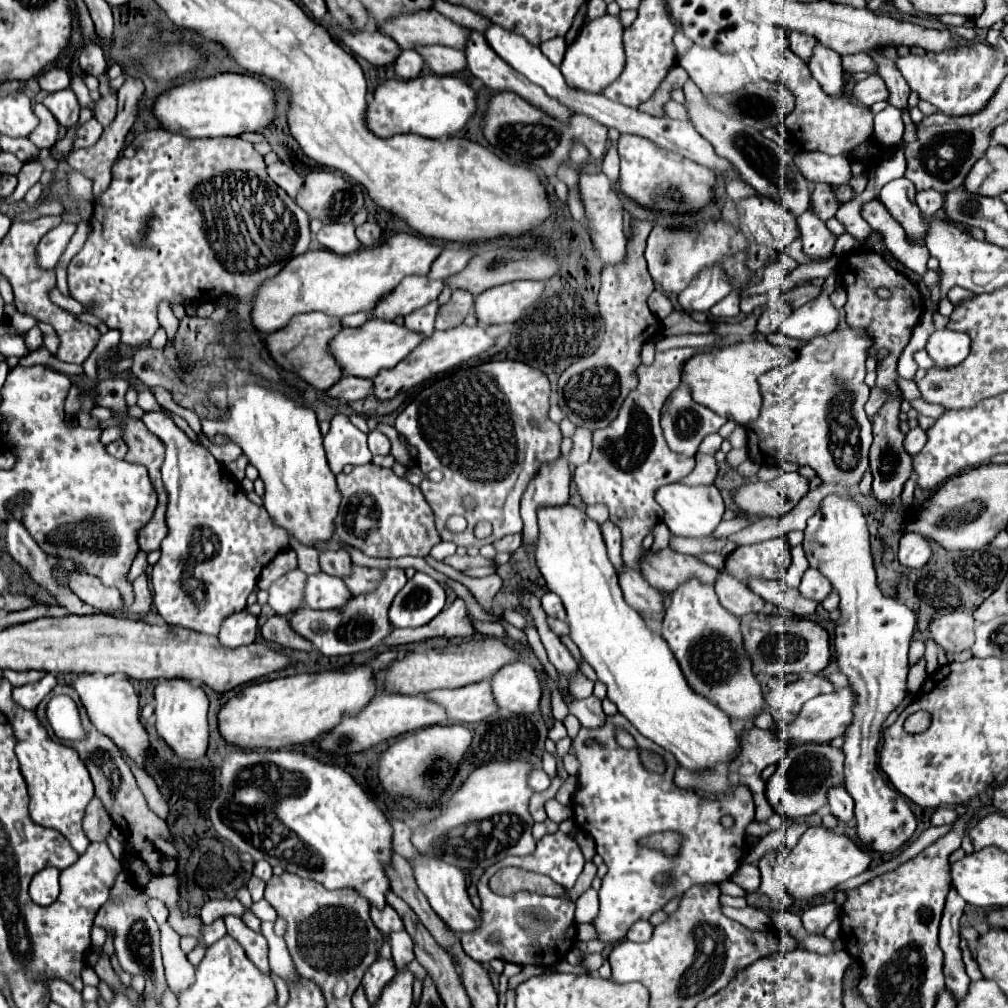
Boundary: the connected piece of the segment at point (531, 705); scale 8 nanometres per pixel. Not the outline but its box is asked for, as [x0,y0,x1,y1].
[491,661,541,713]

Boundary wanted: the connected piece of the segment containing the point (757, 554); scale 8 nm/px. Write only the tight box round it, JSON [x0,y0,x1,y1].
[725,537,791,583]

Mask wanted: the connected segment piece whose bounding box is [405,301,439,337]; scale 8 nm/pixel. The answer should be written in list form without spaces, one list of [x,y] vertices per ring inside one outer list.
[[[433,301],[429,305],[425,305],[423,309],[417,309],[413,313],[409,313],[405,317],[405,325],[409,331],[415,331],[415,333],[421,333],[421,335],[431,335],[433,333],[433,321],[435,321],[435,313],[439,309],[439,303]]]

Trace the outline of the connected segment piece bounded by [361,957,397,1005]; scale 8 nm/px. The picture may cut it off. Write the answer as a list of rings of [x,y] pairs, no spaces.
[[[379,957],[379,959],[367,969],[361,985],[363,985],[365,995],[367,995],[367,1001],[369,1001],[371,1005],[379,999],[383,987],[395,977],[395,973],[397,973],[397,969],[395,969],[393,961],[387,961],[387,959],[383,959],[383,957]]]

